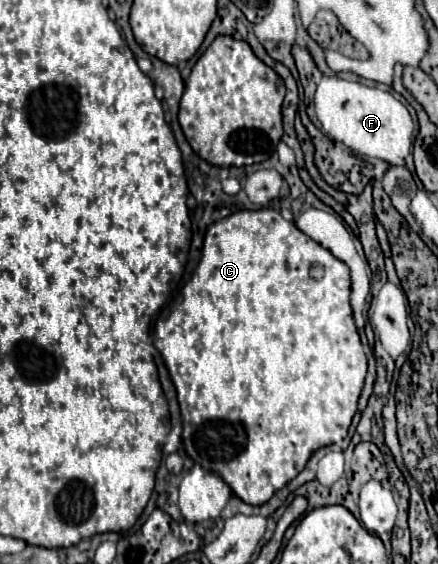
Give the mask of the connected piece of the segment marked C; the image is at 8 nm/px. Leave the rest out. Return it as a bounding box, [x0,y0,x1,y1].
[154,209,366,505]

